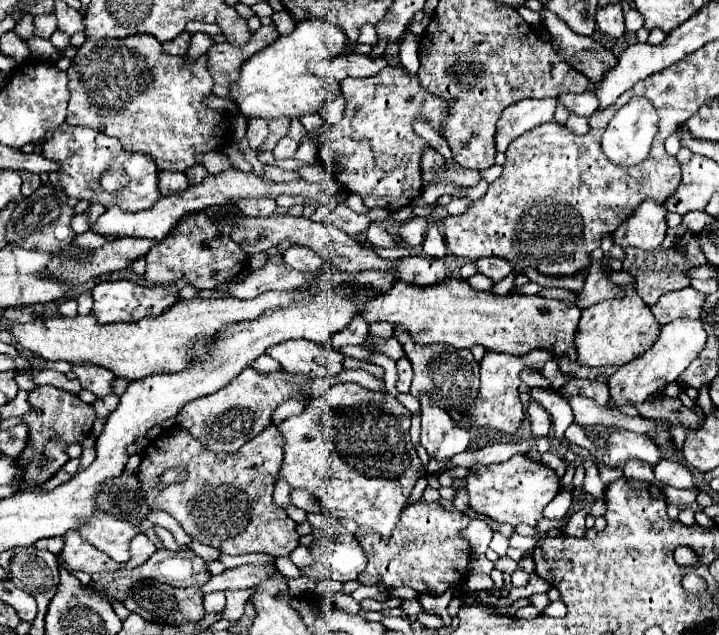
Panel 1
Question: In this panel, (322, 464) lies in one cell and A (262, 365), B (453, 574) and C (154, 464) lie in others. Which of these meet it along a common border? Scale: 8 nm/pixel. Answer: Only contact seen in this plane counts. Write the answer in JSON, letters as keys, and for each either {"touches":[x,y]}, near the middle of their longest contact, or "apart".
{"A":"apart","B":{"touches":[393,530]},"C":{"touches":[282,447]}}

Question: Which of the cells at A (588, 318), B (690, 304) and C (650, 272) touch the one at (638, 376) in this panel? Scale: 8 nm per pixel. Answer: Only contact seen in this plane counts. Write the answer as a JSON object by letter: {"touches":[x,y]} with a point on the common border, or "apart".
{"A":{"touches":[645,350]},"B":{"touches":[679,318]},"C":"apart"}

